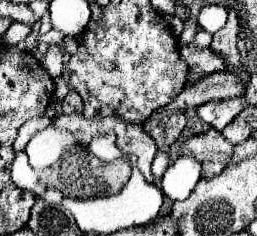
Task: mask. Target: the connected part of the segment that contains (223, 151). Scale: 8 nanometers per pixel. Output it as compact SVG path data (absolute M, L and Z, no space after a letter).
M209 128L203 134L191 136L179 148L181 156L193 156L201 162L203 178L217 176L229 164L231 152L233 152L233 144L229 144L223 138L223 134L217 132L215 128Z

